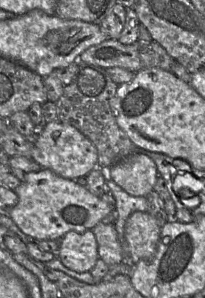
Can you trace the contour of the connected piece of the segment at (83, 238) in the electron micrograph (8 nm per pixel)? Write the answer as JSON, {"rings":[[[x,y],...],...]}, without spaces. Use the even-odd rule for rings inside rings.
{"rings":[[[92,230],[66,233],[60,240],[57,257],[73,271],[90,272],[99,260],[95,234]]]}

